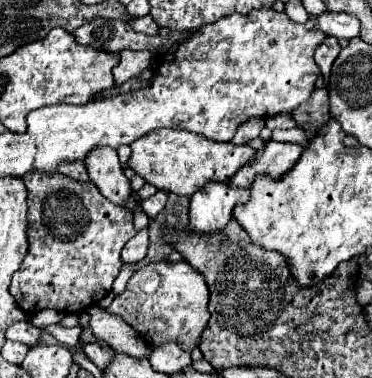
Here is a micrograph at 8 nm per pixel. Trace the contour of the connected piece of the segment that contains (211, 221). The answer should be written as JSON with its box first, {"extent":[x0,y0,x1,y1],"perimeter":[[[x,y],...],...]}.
{"extent":[189,182,249,234],"perimeter":[[[207,182],[191,196],[189,228],[199,234],[211,234],[227,226],[233,208],[249,200],[249,188],[235,188],[227,182]]]}

